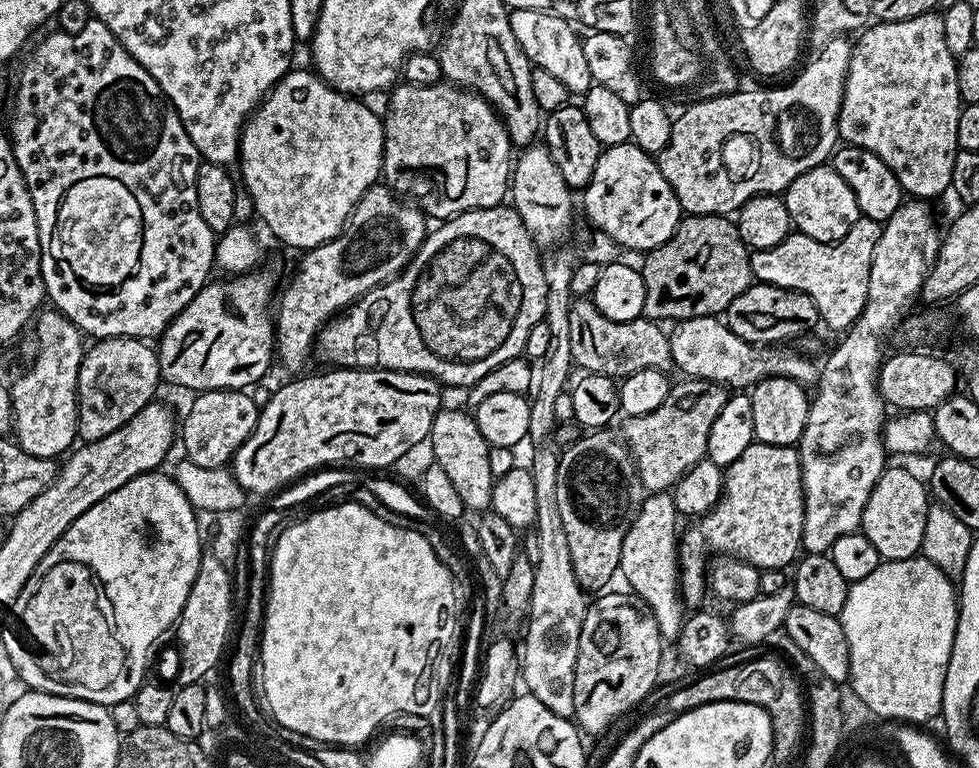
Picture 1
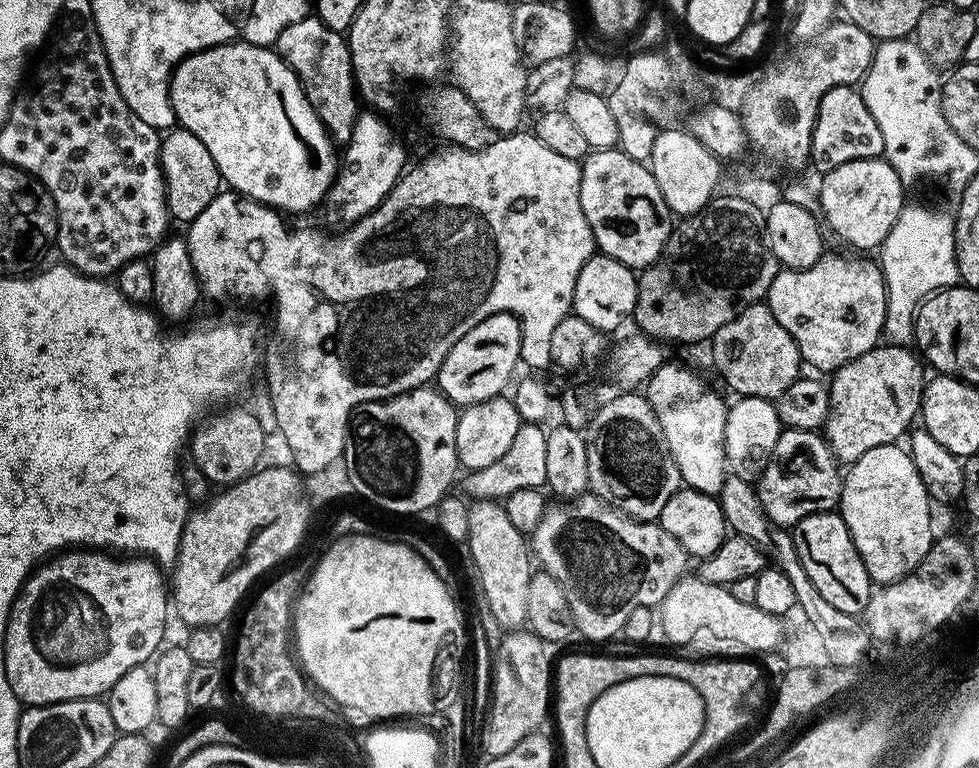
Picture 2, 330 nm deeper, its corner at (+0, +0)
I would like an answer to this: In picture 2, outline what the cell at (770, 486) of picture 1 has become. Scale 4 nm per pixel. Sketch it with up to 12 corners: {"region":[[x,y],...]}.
{"region":[[874,347],[835,369],[826,439],[848,466],[920,416],[925,361]]}

